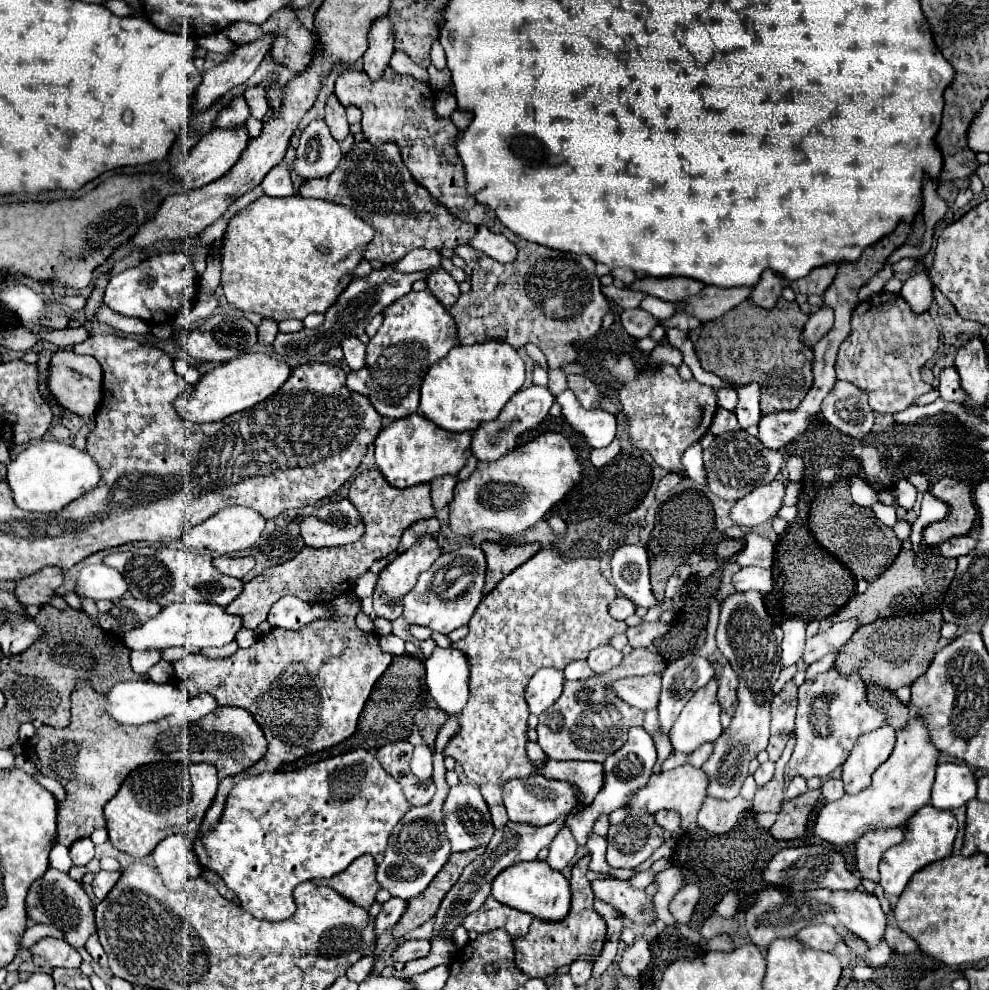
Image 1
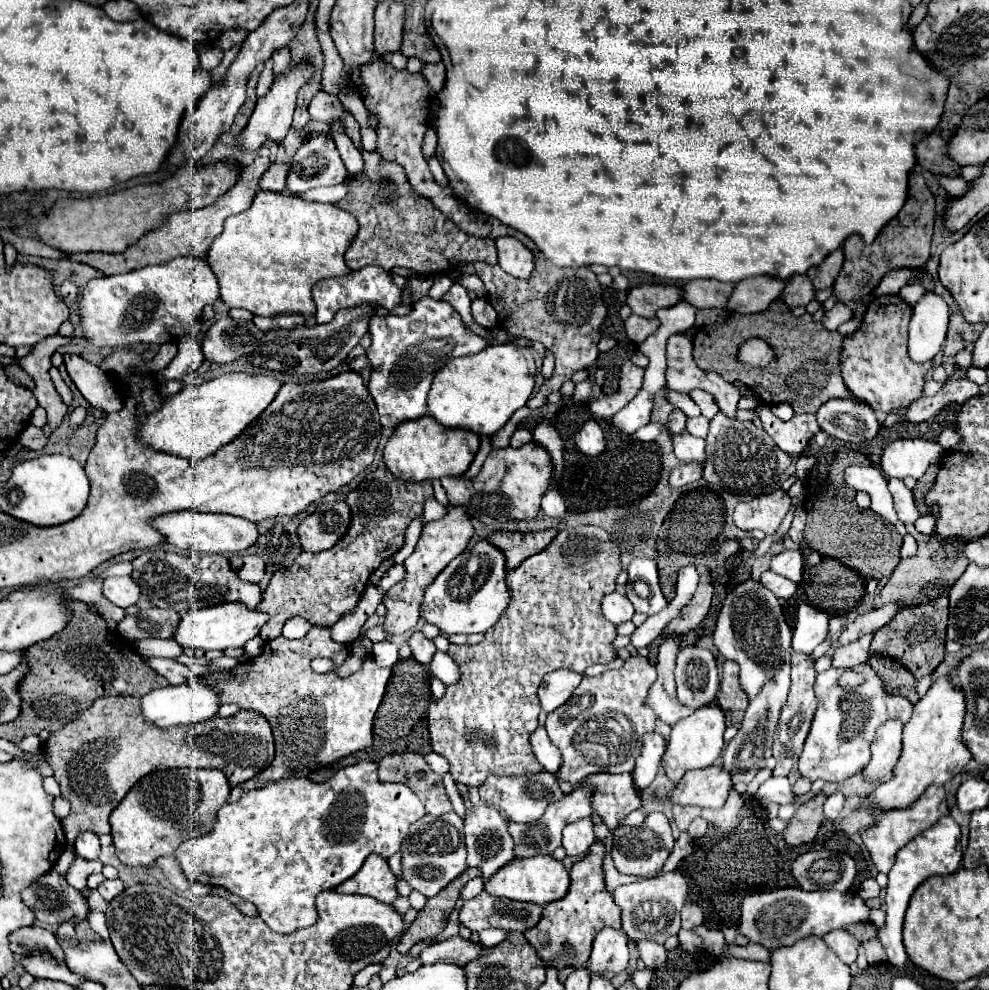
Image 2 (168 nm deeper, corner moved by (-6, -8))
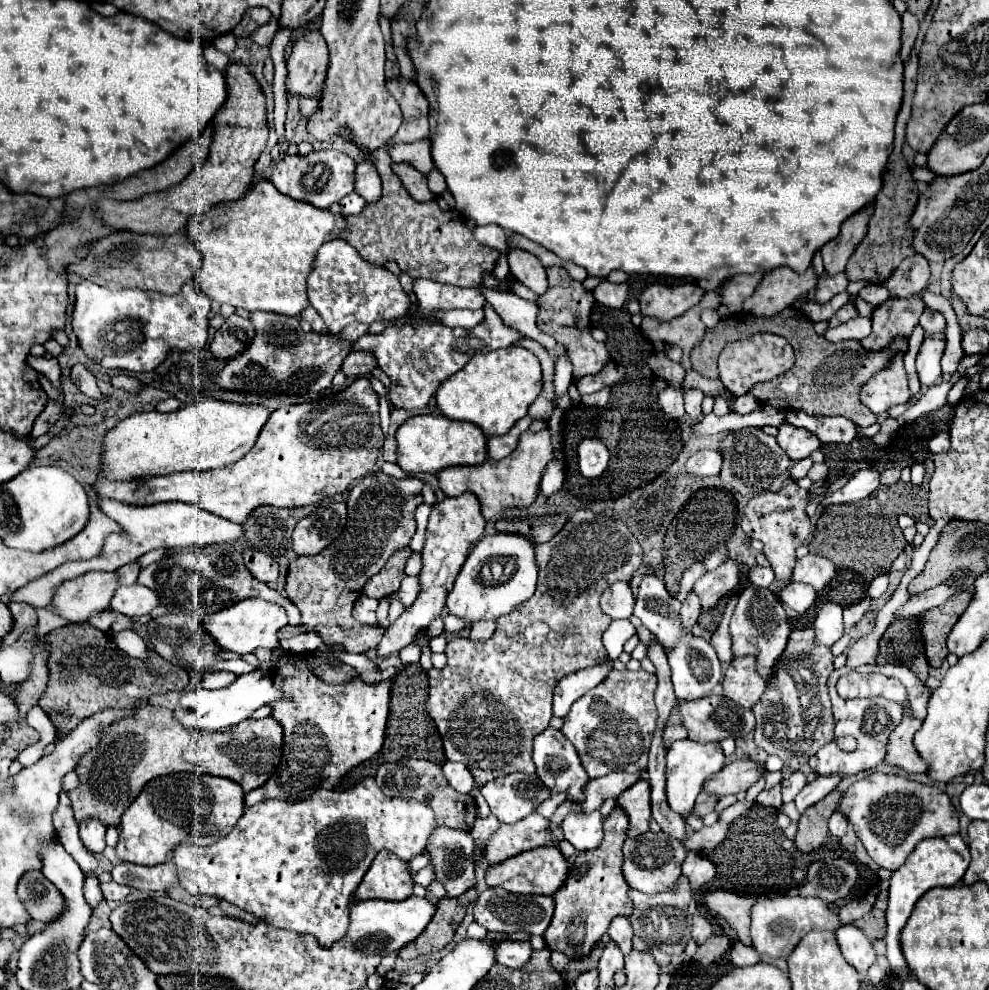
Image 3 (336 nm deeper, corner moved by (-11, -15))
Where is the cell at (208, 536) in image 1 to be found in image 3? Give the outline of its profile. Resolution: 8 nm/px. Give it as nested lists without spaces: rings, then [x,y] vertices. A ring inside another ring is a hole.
[[[100,499],[100,509],[104,515],[114,519],[122,531],[112,533],[106,537],[104,551],[100,557],[90,561],[78,561],[78,563],[64,563],[62,567],[50,571],[50,575],[42,579],[30,581],[26,587],[20,587],[16,593],[12,593],[10,601],[22,601],[30,603],[34,607],[48,607],[50,599],[54,597],[54,587],[58,583],[64,583],[66,579],[76,579],[88,571],[116,571],[126,563],[136,561],[144,553],[158,549],[158,547],[204,547],[212,543],[226,543],[236,541],[244,535],[242,525],[232,523],[228,519],[222,519],[210,511],[202,511],[202,507],[194,503],[182,503],[182,501],[166,501],[166,503],[154,503],[154,505],[126,505],[116,499]]]

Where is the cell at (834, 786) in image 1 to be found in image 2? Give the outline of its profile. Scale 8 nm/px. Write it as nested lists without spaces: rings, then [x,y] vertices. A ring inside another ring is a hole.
[[[833,792],[825,802],[825,816],[829,820],[837,820],[839,812],[843,810],[843,802],[845,802],[845,796],[841,792]]]

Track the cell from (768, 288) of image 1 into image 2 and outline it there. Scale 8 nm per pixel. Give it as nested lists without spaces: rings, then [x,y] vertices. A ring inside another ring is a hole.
[[[795,274],[793,278],[789,278],[785,290],[781,292],[781,300],[789,310],[797,306],[807,306],[813,300],[813,296],[815,296],[815,290],[807,274]]]

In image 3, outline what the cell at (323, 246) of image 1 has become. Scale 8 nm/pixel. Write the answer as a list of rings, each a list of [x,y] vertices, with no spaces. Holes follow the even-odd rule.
[[[268,179],[256,181],[244,197],[218,203],[212,211],[188,221],[188,237],[202,255],[196,285],[218,303],[298,317],[308,305],[306,277],[318,247],[336,239],[344,227],[344,217],[306,201],[290,199]]]

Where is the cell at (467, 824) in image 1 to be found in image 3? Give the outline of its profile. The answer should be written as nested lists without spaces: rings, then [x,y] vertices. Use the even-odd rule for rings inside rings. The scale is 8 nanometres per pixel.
[[[534,813],[514,825],[502,825],[488,841],[486,857],[490,863],[500,863],[522,851],[548,845],[550,841],[554,841],[554,835],[550,833],[548,819]]]

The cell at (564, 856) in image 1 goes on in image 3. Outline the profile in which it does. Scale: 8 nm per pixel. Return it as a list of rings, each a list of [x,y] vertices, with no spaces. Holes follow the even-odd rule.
[[[600,811],[582,813],[582,815],[568,815],[562,821],[562,831],[564,831],[564,837],[578,851],[596,849],[598,843],[602,841],[602,837],[604,837],[602,815],[600,815]]]

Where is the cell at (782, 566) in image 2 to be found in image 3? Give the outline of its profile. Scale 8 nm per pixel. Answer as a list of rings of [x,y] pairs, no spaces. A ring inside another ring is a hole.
[[[808,553],[804,559],[796,561],[796,569],[794,569],[792,579],[808,583],[816,591],[822,591],[836,577],[836,573],[838,573],[838,567],[830,559]]]

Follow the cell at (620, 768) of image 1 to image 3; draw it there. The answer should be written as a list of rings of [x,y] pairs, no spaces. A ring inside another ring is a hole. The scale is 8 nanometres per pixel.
[[[678,723],[678,725],[668,725],[668,727],[664,729],[664,745],[666,745],[666,747],[670,747],[674,741],[686,739],[686,737],[688,737],[688,731],[682,727],[682,723]]]

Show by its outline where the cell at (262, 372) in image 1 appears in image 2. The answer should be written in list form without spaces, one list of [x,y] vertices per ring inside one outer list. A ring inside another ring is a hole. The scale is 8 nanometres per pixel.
[[[227,372],[199,386],[186,385],[139,426],[139,438],[161,452],[199,462],[237,438],[275,400],[279,388],[281,382],[275,376],[249,372]]]

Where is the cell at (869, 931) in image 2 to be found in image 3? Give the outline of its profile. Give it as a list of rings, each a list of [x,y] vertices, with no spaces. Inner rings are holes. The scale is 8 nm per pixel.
[[[872,907],[872,911],[868,911],[864,917],[860,917],[854,925],[860,927],[870,939],[882,939],[886,933],[884,911],[880,911],[878,907]]]

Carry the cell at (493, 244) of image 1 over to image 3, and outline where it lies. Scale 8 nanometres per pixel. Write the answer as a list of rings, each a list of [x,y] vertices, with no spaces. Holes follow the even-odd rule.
[[[512,249],[508,253],[508,265],[510,265],[510,273],[526,287],[530,287],[536,295],[542,295],[548,289],[546,269],[536,255],[522,249]]]

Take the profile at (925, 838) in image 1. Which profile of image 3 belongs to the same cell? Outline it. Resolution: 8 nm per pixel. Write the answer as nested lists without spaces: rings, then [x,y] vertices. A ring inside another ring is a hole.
[[[950,835],[950,837],[938,837],[938,839],[924,839],[916,845],[916,851],[908,857],[908,861],[892,873],[890,879],[890,899],[888,899],[888,909],[886,909],[886,919],[888,919],[888,931],[886,931],[886,945],[888,945],[888,961],[894,971],[908,971],[906,959],[900,951],[900,931],[906,925],[914,903],[934,887],[952,887],[962,881],[962,875],[966,873],[970,863],[970,851],[968,845],[962,841],[960,835]]]

